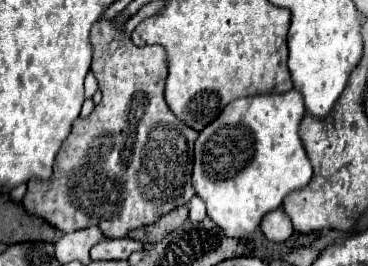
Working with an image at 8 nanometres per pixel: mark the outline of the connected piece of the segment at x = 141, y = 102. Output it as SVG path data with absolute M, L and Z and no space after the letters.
M116 18L98 20L92 26L90 40L94 44L92 72L102 90L102 102L88 118L78 118L74 122L72 132L56 158L52 178L48 182L30 180L22 204L28 214L46 220L60 232L98 226L106 238L124 238L130 230L154 224L160 216L186 204L194 196L190 176L198 132L180 122L164 100L168 56L162 46L136 46L126 34L124 24L116 24Z

